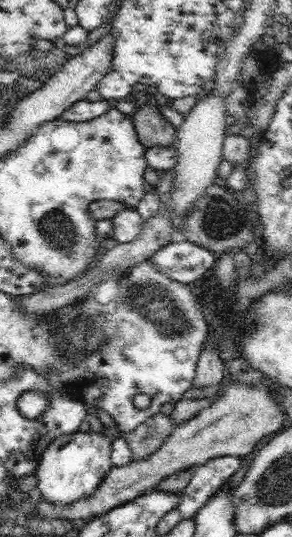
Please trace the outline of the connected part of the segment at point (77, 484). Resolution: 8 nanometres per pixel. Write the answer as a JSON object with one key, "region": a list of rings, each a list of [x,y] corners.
{"region":[[[104,426],[104,433],[76,432],[59,437],[43,452],[40,465],[35,473],[37,486],[46,501],[59,506],[75,504],[81,499],[90,499],[106,474],[113,468],[111,462],[112,442],[116,432]]]}

